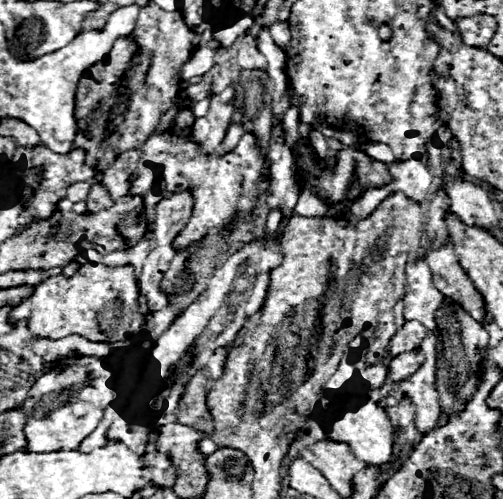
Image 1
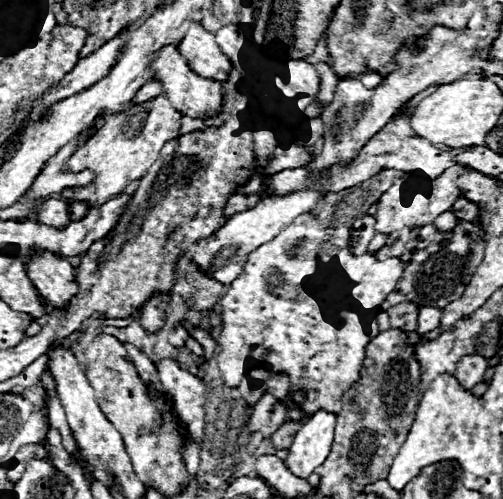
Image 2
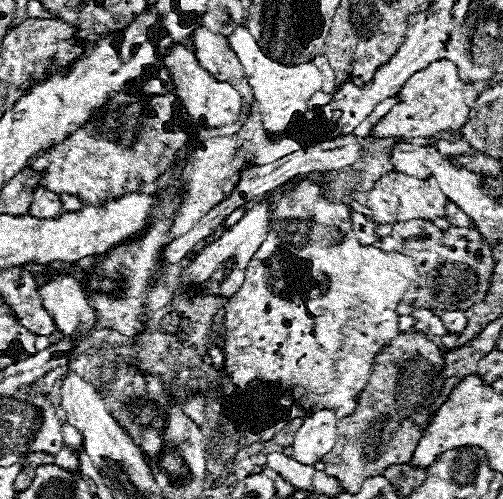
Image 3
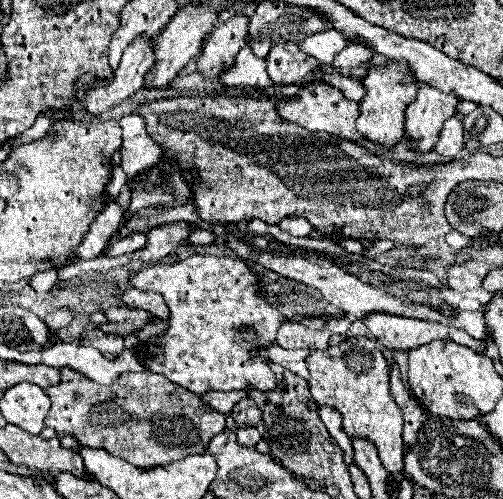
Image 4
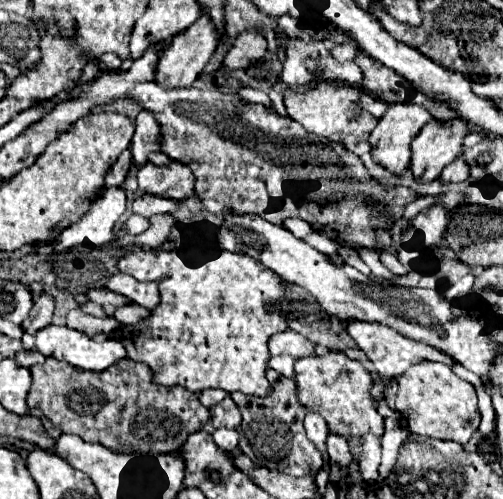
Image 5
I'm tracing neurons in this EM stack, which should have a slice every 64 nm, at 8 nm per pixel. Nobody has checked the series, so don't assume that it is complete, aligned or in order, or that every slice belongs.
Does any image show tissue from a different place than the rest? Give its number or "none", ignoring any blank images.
none

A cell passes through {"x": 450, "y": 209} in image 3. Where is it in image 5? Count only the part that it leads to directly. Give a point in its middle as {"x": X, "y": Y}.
{"x": 339, "y": 452}

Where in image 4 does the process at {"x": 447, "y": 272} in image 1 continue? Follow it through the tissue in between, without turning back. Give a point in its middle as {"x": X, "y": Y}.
{"x": 228, "y": 39}

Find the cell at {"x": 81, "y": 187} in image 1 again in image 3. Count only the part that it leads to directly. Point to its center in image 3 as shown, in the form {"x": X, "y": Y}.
{"x": 455, "y": 320}

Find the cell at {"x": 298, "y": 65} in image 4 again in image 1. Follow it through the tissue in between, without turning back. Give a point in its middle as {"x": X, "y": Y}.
{"x": 411, "y": 333}

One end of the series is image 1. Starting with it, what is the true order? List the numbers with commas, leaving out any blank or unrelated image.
1, 4, 5, 2, 3

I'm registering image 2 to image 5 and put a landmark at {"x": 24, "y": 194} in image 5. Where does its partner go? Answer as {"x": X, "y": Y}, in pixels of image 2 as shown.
{"x": 143, "y": 453}

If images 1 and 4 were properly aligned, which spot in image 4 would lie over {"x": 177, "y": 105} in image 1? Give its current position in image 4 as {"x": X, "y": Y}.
{"x": 136, "y": 364}

